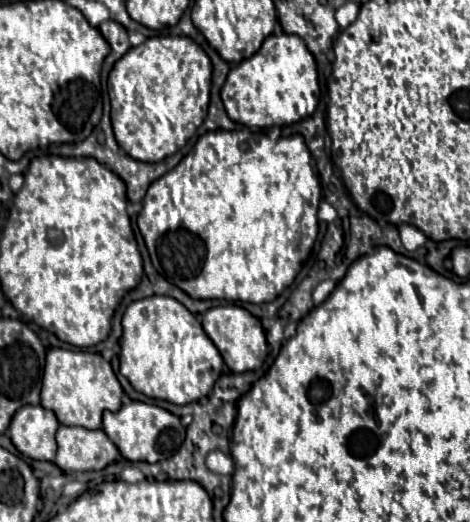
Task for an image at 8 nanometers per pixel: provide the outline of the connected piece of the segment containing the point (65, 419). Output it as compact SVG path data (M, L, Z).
M53 348L47 354L41 406L55 412L59 424L63 426L83 426L89 430L101 428L103 410L117 412L121 408L123 388L107 360L101 354L91 354L83 350L63 350Z

